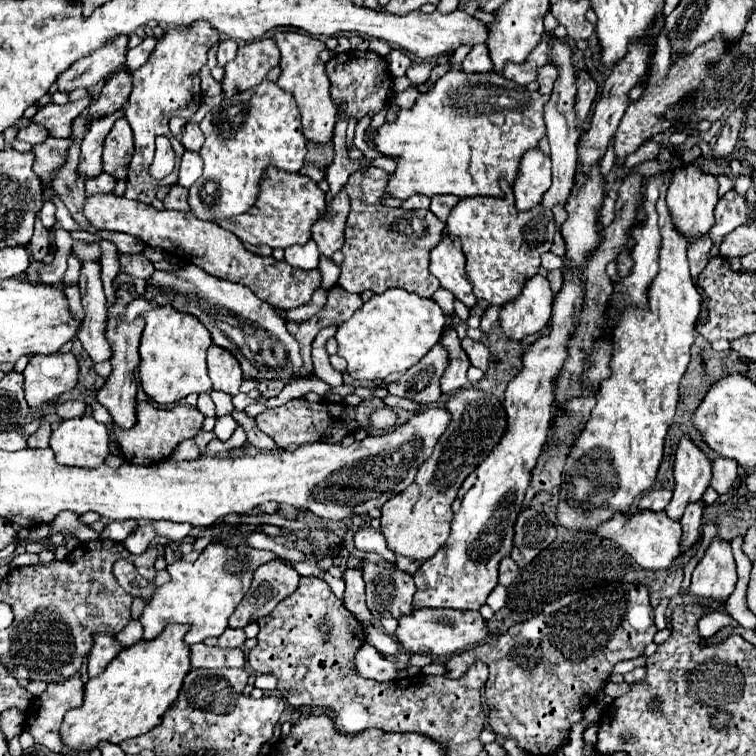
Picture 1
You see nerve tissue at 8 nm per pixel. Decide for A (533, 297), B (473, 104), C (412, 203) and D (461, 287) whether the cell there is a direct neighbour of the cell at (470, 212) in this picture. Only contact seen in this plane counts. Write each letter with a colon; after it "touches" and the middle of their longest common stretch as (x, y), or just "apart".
A: touches (521, 289)
B: touches (491, 196)
C: apart
D: touches (465, 262)

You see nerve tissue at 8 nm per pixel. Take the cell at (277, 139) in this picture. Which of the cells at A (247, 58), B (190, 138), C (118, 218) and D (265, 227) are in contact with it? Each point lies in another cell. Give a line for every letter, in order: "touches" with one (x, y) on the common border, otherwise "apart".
A: touches (246, 89)
B: touches (203, 135)
C: touches (199, 217)
D: touches (257, 192)

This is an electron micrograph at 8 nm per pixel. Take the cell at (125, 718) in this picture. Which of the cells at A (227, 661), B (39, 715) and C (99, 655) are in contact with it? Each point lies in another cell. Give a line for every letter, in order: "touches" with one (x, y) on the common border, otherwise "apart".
A: touches (189, 657)
B: touches (67, 712)
C: touches (107, 665)

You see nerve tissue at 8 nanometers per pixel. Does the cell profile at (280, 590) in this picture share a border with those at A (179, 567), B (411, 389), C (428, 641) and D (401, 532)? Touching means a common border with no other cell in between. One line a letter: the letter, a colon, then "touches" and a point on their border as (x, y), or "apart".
A: touches (248, 588)
B: apart
C: apart
D: apart

